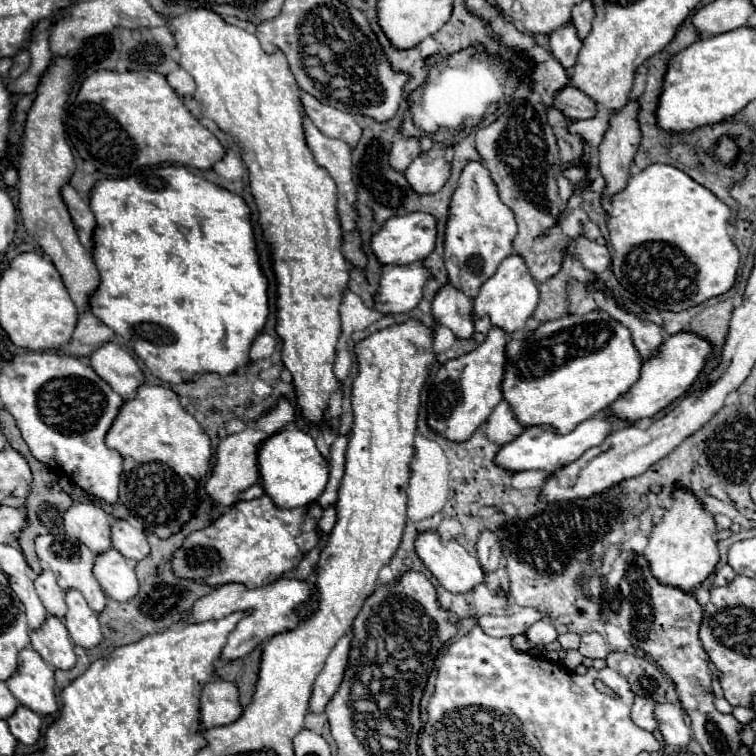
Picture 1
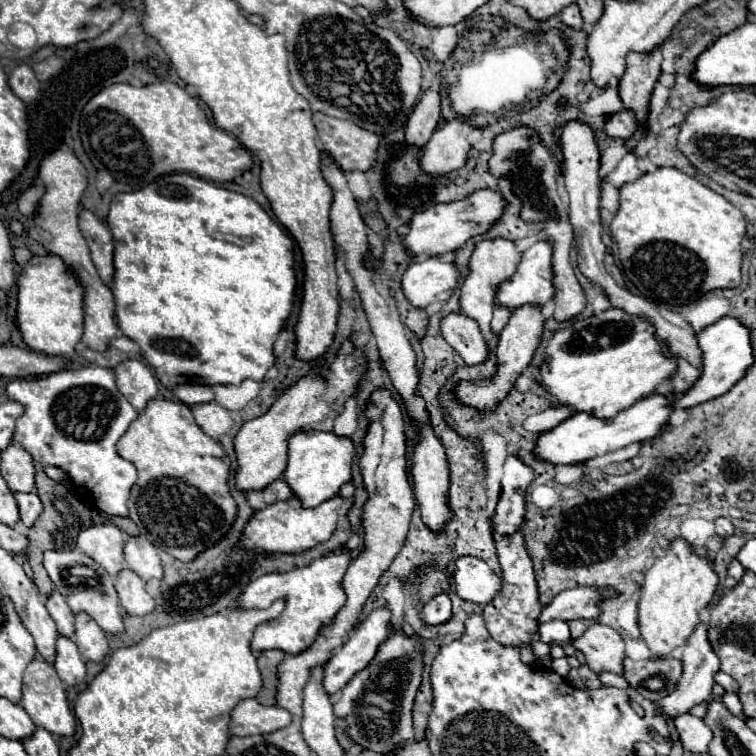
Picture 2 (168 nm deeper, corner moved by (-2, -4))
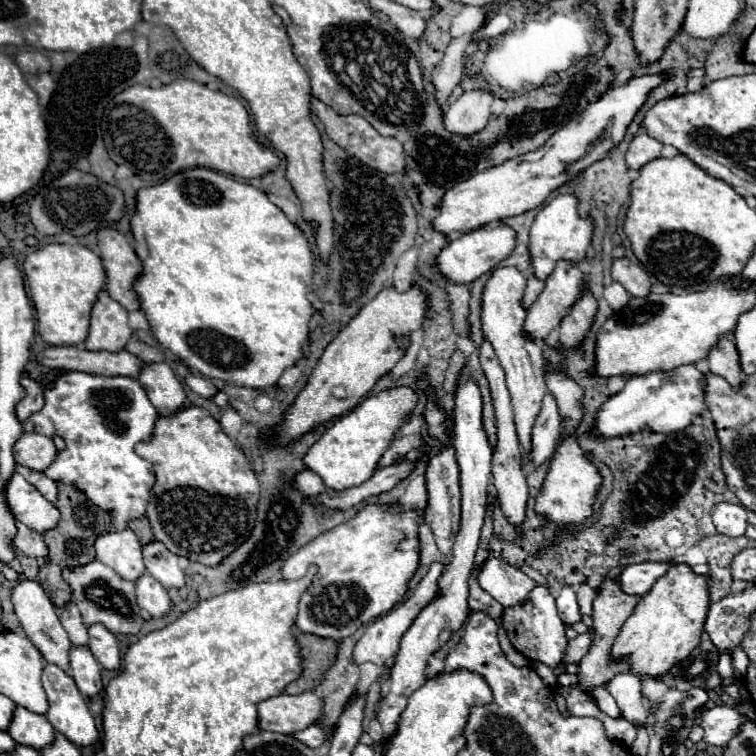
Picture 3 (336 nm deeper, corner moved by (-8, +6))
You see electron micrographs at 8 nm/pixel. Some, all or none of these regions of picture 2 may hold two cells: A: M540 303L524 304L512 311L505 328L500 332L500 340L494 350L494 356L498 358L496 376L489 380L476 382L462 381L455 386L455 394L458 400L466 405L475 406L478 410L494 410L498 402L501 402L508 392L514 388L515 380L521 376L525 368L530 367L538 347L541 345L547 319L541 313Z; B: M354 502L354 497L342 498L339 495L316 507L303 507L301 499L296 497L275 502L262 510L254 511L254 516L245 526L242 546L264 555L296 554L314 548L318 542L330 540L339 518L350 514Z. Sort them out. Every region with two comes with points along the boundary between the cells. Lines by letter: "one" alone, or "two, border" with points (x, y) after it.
A: one
B: one

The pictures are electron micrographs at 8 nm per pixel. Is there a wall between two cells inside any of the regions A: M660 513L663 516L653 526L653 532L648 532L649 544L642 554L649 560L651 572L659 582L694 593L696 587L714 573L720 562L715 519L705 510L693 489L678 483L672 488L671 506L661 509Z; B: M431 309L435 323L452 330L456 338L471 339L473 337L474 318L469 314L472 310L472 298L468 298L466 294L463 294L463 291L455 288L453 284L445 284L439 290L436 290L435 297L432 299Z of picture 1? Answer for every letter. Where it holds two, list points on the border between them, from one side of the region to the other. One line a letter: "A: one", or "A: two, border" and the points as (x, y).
A: one
B: one

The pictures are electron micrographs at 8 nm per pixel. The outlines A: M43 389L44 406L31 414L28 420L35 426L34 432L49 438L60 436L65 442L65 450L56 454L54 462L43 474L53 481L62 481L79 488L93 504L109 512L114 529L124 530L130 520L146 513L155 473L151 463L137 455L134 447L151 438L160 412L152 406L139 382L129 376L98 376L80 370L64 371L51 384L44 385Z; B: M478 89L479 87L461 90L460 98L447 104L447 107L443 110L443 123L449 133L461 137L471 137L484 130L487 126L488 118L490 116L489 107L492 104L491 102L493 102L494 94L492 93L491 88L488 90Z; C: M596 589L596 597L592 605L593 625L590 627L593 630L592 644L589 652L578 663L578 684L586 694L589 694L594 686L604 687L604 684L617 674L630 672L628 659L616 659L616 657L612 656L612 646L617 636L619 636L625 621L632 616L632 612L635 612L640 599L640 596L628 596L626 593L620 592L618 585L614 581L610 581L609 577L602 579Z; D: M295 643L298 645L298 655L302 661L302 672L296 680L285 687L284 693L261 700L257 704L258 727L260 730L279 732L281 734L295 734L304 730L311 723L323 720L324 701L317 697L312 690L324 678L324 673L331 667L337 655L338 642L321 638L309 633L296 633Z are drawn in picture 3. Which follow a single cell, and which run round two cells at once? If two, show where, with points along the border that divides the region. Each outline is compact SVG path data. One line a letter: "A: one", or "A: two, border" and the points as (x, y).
A: one
B: one
C: one
D: two, border (311, 691), (307, 690), (296, 694), (284, 693)

